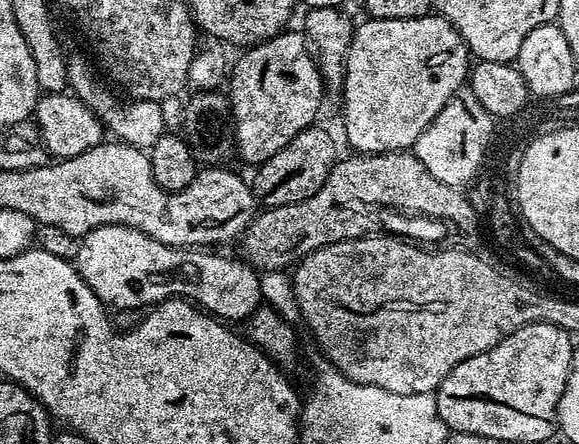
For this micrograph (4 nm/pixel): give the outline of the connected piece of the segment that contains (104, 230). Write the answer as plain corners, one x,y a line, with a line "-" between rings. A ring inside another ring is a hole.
101,225
81,238
77,245
76,268
84,283
92,287
103,305
115,305
118,309
145,310
157,306
162,297
160,279
177,270
184,258
177,248
153,241
127,225

